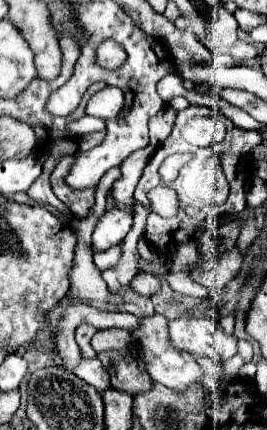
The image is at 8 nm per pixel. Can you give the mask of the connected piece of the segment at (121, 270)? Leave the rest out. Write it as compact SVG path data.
M142 202L134 204L134 224L132 224L130 232L126 234L126 238L122 242L120 262L102 272L102 278L104 278L104 282L108 284L108 288L112 292L116 292L118 288L126 288L132 282L132 278L140 272L138 270L138 258L140 256L138 256L136 244L144 236L144 226L146 226L148 214L150 214L148 206L144 206Z

